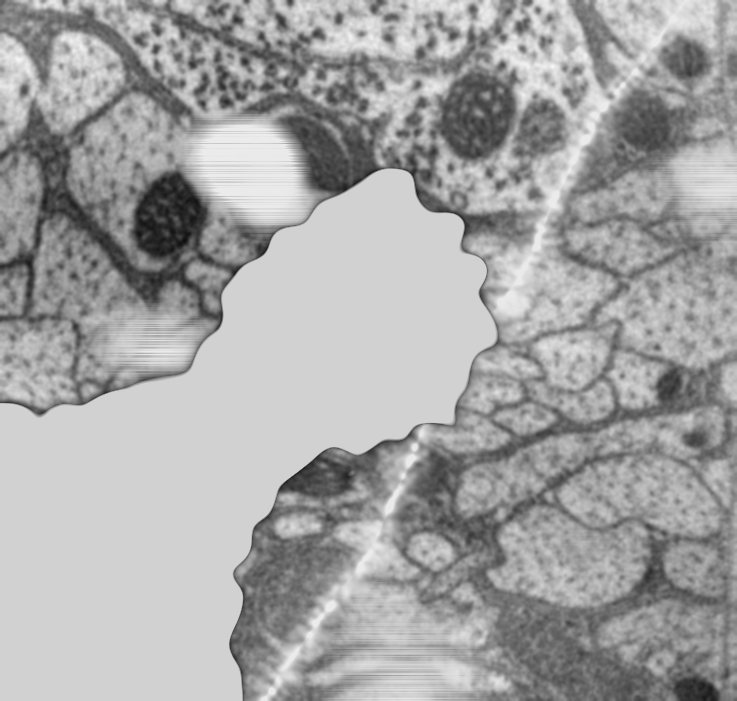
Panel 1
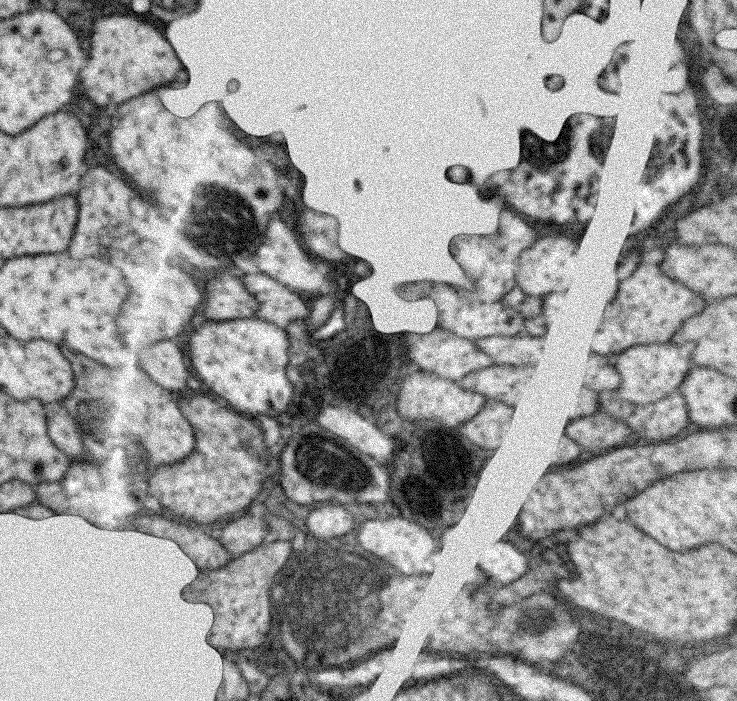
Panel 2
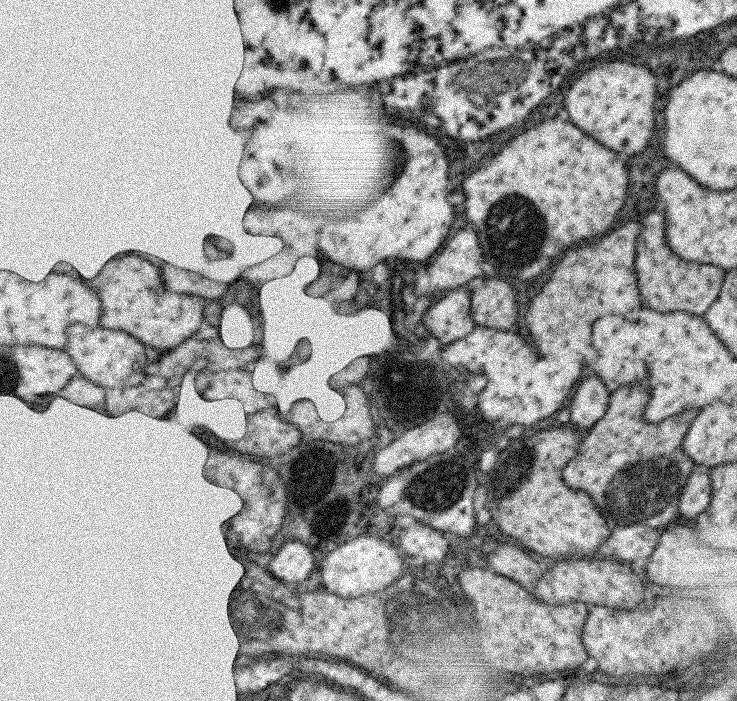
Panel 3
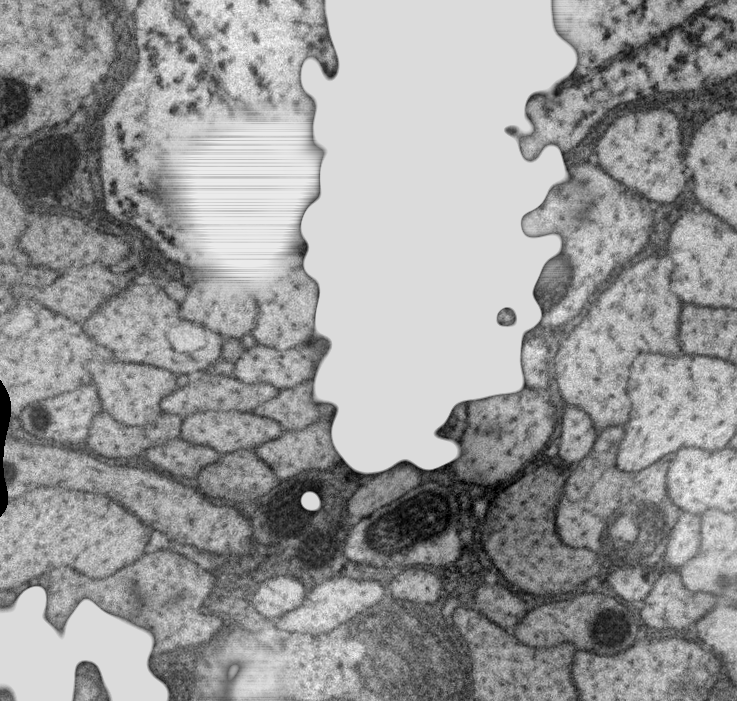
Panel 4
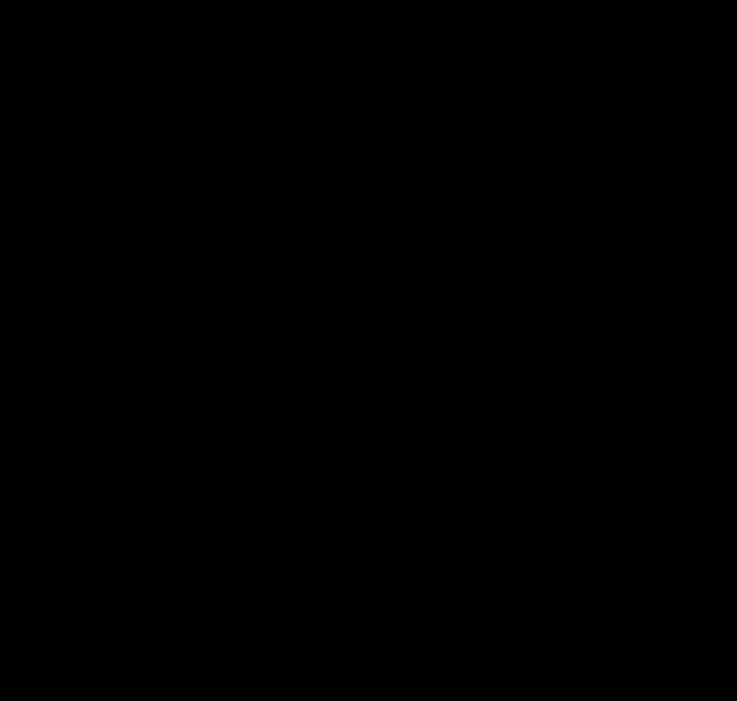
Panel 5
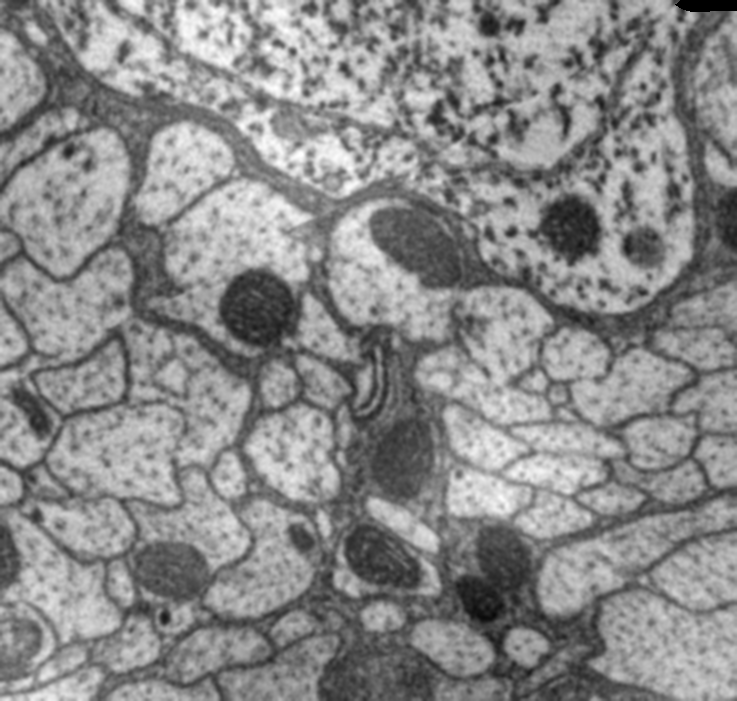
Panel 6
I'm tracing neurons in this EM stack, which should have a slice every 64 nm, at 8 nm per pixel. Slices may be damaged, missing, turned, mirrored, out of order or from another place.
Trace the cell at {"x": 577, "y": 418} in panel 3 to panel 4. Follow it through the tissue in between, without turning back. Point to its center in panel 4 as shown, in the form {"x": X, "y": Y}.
{"x": 579, "y": 436}

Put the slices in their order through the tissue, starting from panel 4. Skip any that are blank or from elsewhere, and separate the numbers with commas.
4, 1, 2, 6, 3

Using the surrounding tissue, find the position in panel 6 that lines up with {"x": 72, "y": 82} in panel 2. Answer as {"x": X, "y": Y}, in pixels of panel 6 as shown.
{"x": 126, "y": 209}

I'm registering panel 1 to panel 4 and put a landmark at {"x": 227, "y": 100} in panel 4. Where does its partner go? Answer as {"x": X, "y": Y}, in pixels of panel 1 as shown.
{"x": 496, "y": 32}

